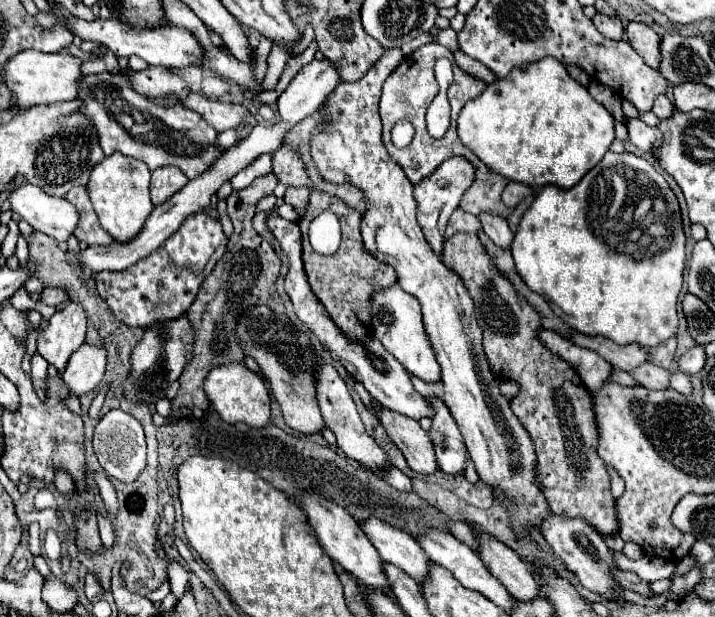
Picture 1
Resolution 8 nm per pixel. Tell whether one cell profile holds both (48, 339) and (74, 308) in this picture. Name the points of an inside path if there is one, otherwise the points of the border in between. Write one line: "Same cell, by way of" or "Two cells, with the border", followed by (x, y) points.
Same cell, by way of (63, 326)

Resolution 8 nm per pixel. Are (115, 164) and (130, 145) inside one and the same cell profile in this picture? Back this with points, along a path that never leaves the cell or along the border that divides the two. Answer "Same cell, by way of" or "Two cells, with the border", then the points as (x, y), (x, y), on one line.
Two cells, with the border (105, 156), (120, 152), (126, 157), (144, 162), (145, 166), (148, 166), (152, 171)

